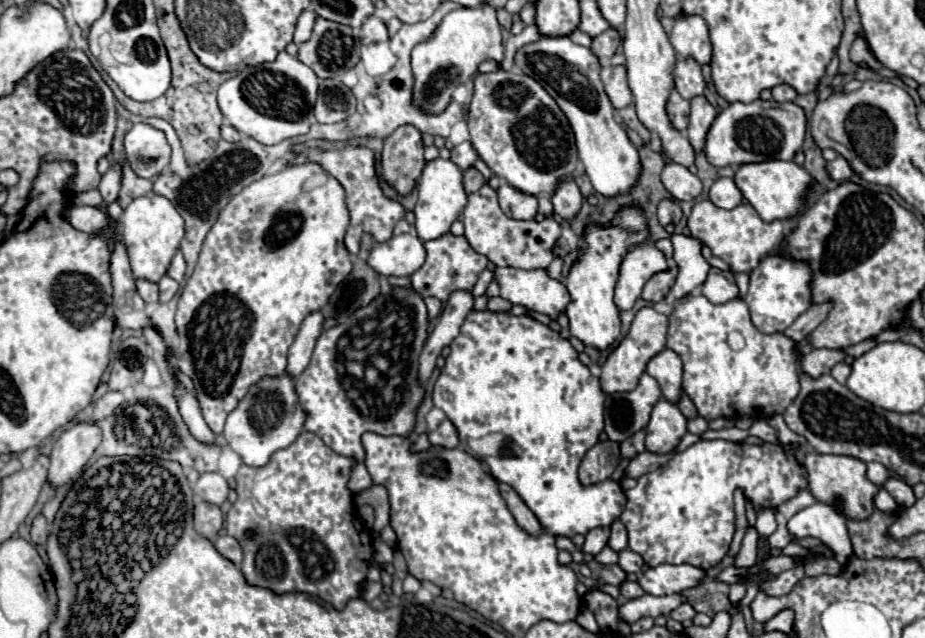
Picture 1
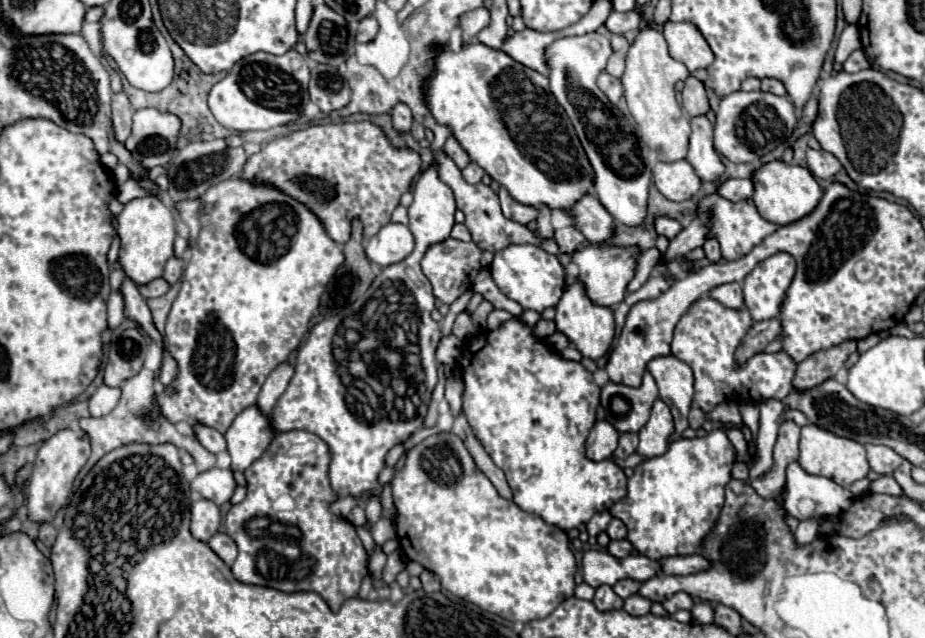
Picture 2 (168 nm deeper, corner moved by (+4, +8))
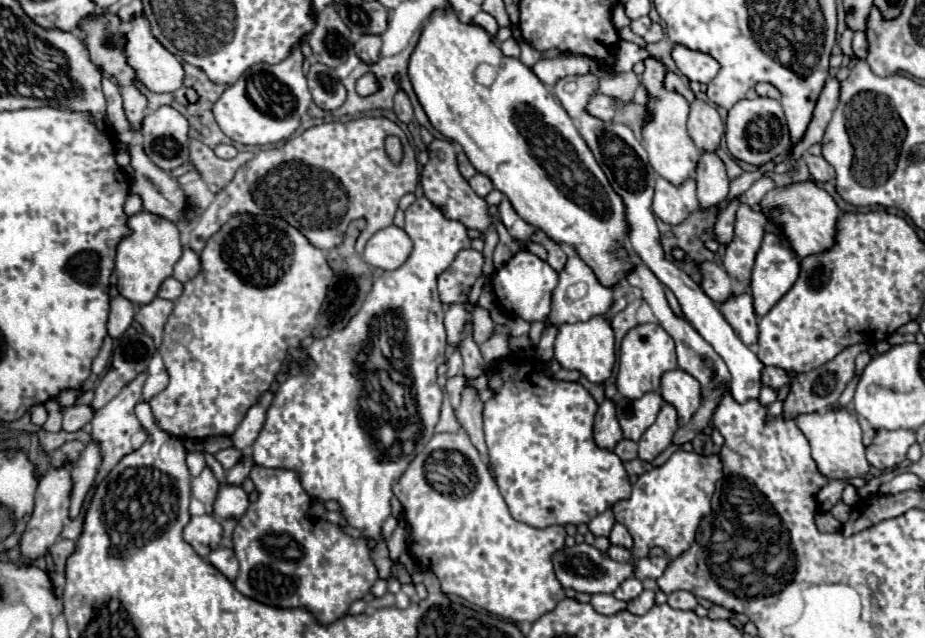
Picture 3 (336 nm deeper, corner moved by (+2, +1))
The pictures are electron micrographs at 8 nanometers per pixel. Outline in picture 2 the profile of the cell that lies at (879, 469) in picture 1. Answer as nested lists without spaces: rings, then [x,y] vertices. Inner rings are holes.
[[[866,444],[866,452],[868,452],[868,464],[876,474],[892,474],[900,464],[902,464],[902,456],[896,454],[892,448],[882,446],[882,444]]]

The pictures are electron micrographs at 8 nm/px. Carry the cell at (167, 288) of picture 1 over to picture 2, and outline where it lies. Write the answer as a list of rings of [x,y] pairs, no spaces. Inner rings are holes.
[[[174,256],[174,258],[170,258],[170,260],[168,260],[168,264],[166,264],[166,268],[164,268],[162,278],[166,278],[166,282],[170,282],[170,284],[176,284],[176,282],[180,280],[182,272],[184,272],[184,260]]]

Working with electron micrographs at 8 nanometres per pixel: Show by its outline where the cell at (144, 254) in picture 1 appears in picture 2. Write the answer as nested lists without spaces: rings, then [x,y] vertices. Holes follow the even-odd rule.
[[[144,196],[128,202],[118,214],[118,238],[120,238],[120,266],[124,274],[134,280],[136,286],[148,284],[162,276],[168,258],[174,256],[176,238],[176,218],[174,210],[166,206],[160,198]]]

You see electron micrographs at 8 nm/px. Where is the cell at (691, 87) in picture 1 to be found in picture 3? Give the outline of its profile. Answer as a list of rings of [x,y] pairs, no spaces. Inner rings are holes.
[[[694,99],[690,103],[688,131],[700,151],[716,151],[724,135],[724,123],[712,105],[702,99]]]

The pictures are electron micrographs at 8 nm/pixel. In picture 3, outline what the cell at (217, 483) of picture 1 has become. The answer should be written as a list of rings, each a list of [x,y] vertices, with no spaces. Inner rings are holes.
[[[222,483],[214,501],[214,515],[218,519],[240,519],[248,507],[248,495],[240,485]]]

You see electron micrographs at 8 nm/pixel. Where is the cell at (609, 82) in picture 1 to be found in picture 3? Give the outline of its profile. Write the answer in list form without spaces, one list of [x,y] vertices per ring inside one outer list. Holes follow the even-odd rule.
[[[596,95],[590,103],[588,103],[588,111],[604,121],[612,121],[614,119],[614,113],[616,113],[616,103],[612,97],[608,95]]]

